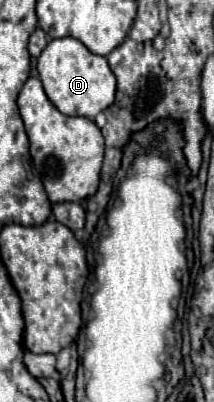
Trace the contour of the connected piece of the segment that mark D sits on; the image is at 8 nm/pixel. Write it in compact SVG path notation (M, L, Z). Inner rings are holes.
M74 37L52 39L38 57L38 73L48 99L64 115L82 115L94 119L100 111L108 109L114 103L116 77L106 57L90 53L88 47Z

